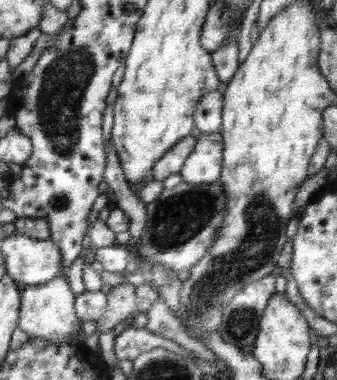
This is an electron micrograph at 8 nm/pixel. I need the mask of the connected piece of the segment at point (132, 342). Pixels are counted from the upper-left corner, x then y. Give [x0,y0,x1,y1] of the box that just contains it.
[113,325,193,362]

